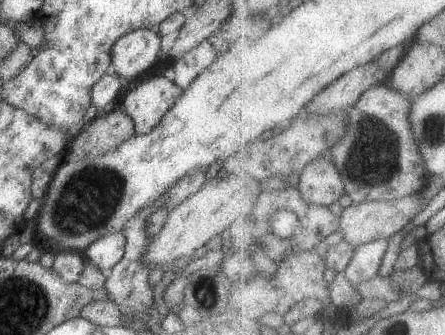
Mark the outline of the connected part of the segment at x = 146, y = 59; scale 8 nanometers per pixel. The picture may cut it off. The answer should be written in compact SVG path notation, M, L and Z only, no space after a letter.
M136 29L121 36L111 48L111 72L125 83L148 72L163 58L160 39L153 29Z

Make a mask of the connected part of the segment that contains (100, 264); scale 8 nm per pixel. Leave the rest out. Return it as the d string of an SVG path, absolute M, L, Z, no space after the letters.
M113 232L95 240L85 250L86 260L90 260L100 270L110 270L122 260L127 240L123 232Z

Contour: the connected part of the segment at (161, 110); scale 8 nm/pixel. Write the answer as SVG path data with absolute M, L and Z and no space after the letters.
M150 76L134 86L122 100L133 120L136 135L145 135L162 120L185 90L163 76Z

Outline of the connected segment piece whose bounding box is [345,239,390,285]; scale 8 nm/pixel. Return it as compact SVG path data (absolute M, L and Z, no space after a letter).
M377 240L362 247L357 247L351 265L345 270L347 277L355 284L360 284L380 274L384 256L390 250L390 240Z

